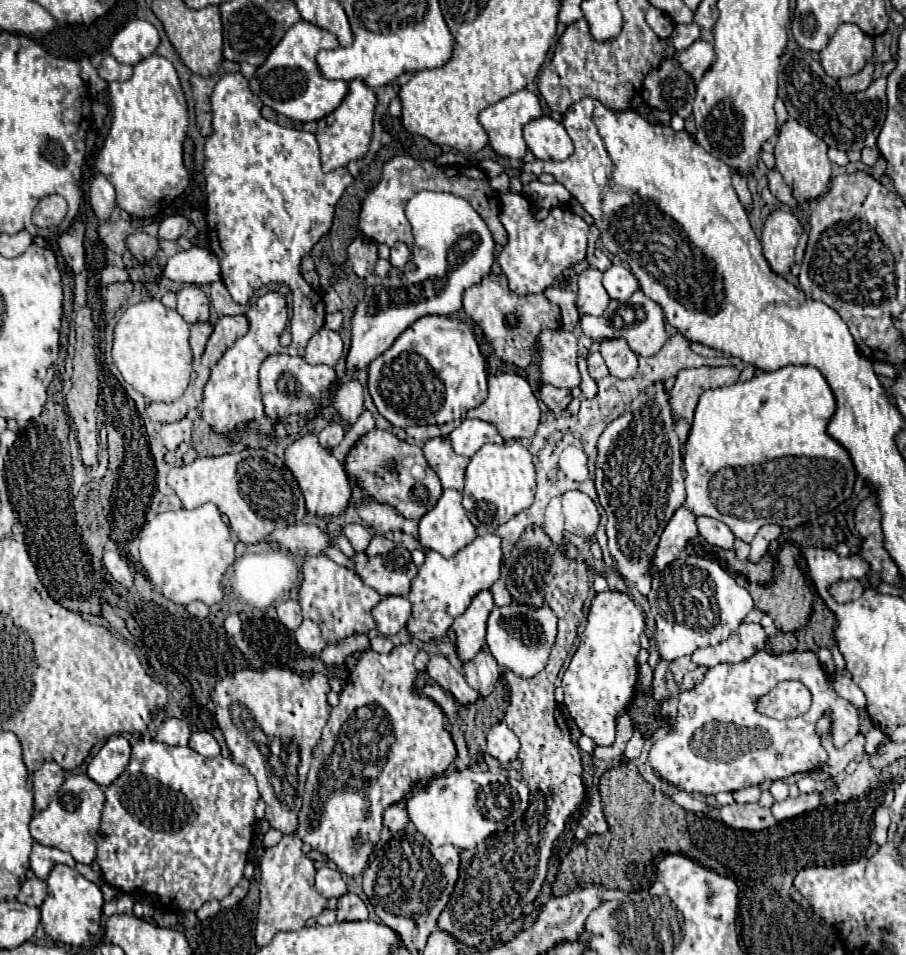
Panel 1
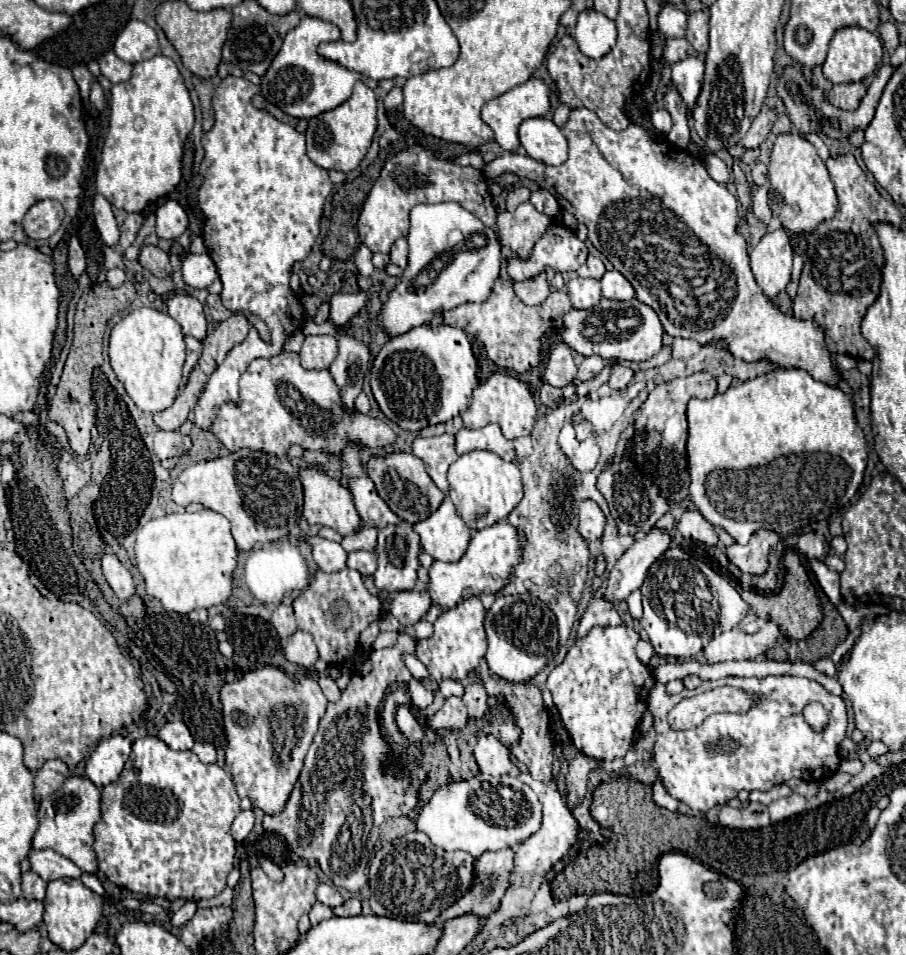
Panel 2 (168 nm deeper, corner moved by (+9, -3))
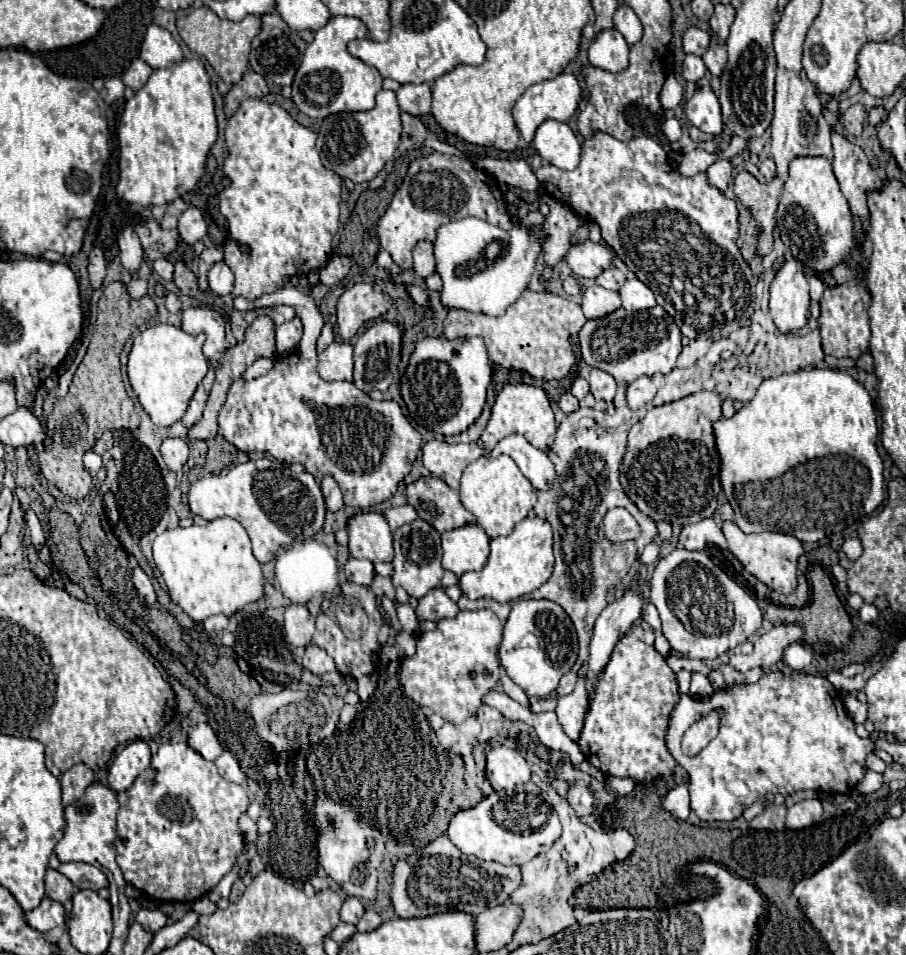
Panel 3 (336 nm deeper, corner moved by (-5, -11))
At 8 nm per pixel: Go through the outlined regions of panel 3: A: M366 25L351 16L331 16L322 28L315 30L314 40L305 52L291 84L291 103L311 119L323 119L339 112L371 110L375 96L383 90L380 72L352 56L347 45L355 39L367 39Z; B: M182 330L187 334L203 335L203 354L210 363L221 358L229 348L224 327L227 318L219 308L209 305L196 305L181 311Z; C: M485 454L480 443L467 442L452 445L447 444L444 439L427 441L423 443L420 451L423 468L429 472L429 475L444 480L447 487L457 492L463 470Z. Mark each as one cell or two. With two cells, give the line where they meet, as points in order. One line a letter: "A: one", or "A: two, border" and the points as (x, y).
A: one
B: one
C: one

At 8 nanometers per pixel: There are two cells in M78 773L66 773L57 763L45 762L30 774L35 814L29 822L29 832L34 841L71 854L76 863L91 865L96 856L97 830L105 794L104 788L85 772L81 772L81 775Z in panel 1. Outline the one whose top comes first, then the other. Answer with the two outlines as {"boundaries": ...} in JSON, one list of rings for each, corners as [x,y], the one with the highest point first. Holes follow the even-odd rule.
{"boundaries":[[[[45,762],[30,774],[35,813],[47,809],[51,797],[59,790],[59,786],[63,784],[66,774],[63,768],[54,762]]],[[[74,771],[64,776],[63,784],[51,797],[47,809],[32,817],[29,832],[34,841],[71,854],[76,863],[91,865],[96,856],[97,830],[105,804],[105,794],[104,788],[92,781],[85,772],[81,772],[81,775],[77,775],[78,773]]]]}

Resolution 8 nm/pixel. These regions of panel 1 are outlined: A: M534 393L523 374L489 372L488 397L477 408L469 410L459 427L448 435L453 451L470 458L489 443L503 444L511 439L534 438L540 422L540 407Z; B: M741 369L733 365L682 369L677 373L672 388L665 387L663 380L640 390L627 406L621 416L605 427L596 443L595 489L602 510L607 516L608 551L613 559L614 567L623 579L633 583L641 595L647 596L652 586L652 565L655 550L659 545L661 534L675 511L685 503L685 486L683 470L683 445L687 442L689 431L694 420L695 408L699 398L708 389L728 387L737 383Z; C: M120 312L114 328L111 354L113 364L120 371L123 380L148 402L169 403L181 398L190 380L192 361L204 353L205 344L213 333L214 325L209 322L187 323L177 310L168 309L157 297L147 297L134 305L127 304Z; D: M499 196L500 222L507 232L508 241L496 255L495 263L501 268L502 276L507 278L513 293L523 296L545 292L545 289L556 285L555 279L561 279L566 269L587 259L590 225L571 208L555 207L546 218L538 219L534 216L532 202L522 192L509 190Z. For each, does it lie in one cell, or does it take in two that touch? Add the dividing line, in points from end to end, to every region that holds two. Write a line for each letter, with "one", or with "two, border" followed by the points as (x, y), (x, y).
A: two, border (466, 416), (490, 422), (504, 440)
B: two, border (670, 390), (669, 404), (672, 412), (673, 427), (682, 445)
C: two, border (190, 324), (188, 340), (191, 354), (194, 357)
D: one

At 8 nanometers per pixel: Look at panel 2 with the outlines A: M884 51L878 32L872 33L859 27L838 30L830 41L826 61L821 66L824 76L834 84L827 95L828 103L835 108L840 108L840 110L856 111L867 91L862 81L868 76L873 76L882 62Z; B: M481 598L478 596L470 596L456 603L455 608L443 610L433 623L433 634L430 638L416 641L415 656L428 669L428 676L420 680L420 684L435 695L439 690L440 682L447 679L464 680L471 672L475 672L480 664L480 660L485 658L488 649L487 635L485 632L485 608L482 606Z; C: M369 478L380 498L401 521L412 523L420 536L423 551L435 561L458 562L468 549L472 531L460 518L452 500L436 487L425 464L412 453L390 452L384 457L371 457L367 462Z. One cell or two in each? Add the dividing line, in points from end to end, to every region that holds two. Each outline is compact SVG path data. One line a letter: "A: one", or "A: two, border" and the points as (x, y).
A: two, border (861, 81), (847, 83), (834, 85)
B: one
C: two, border (446, 496), (434, 511), (413, 525)

